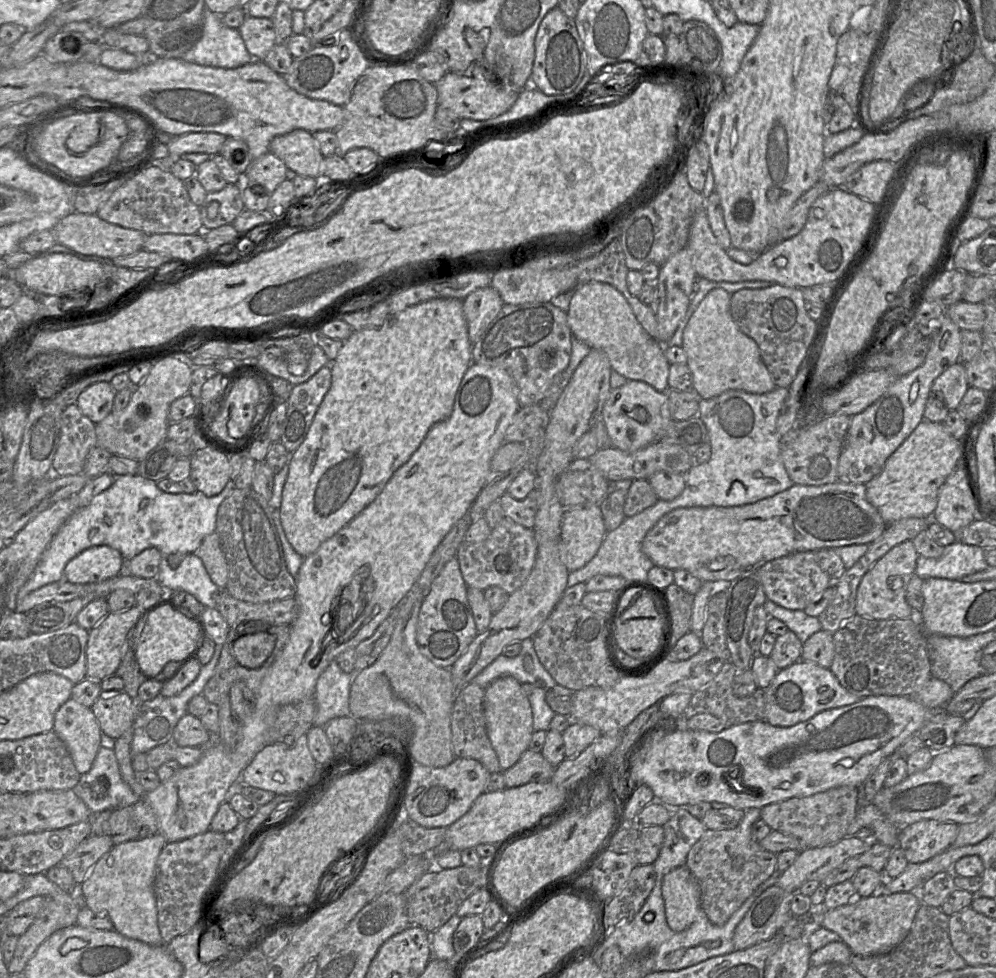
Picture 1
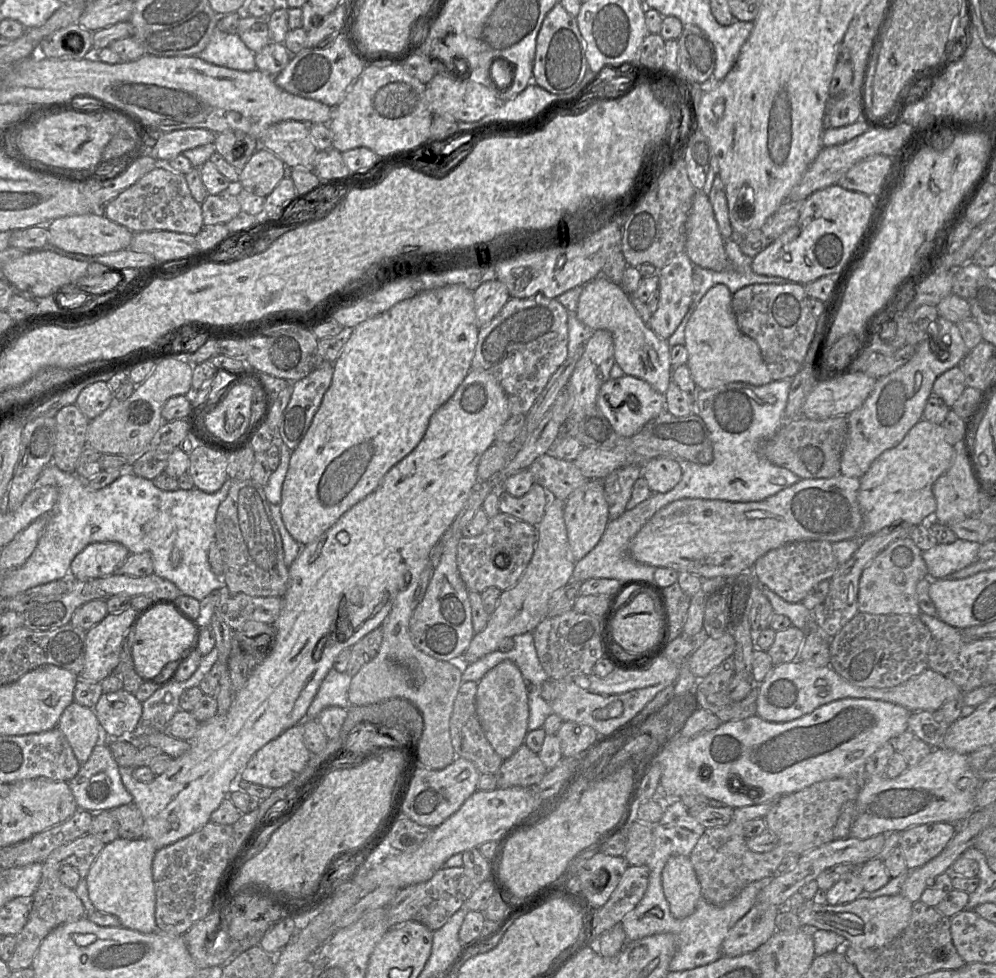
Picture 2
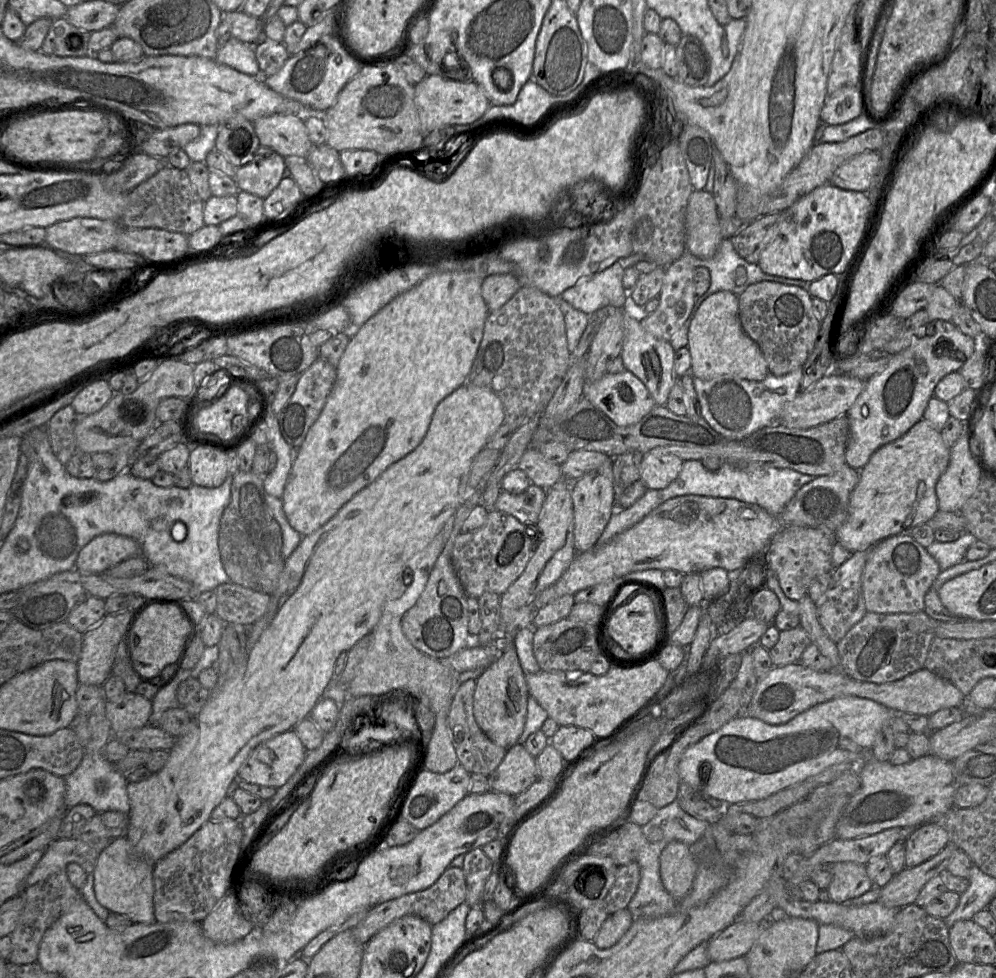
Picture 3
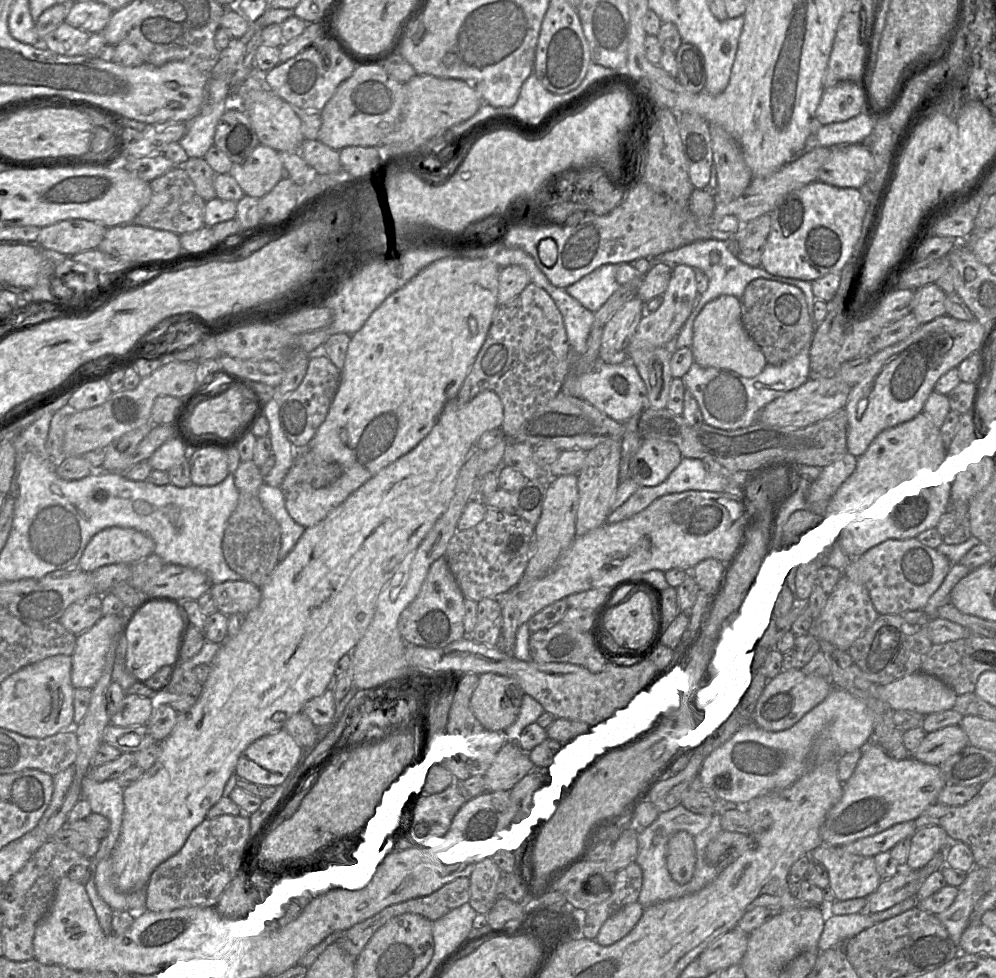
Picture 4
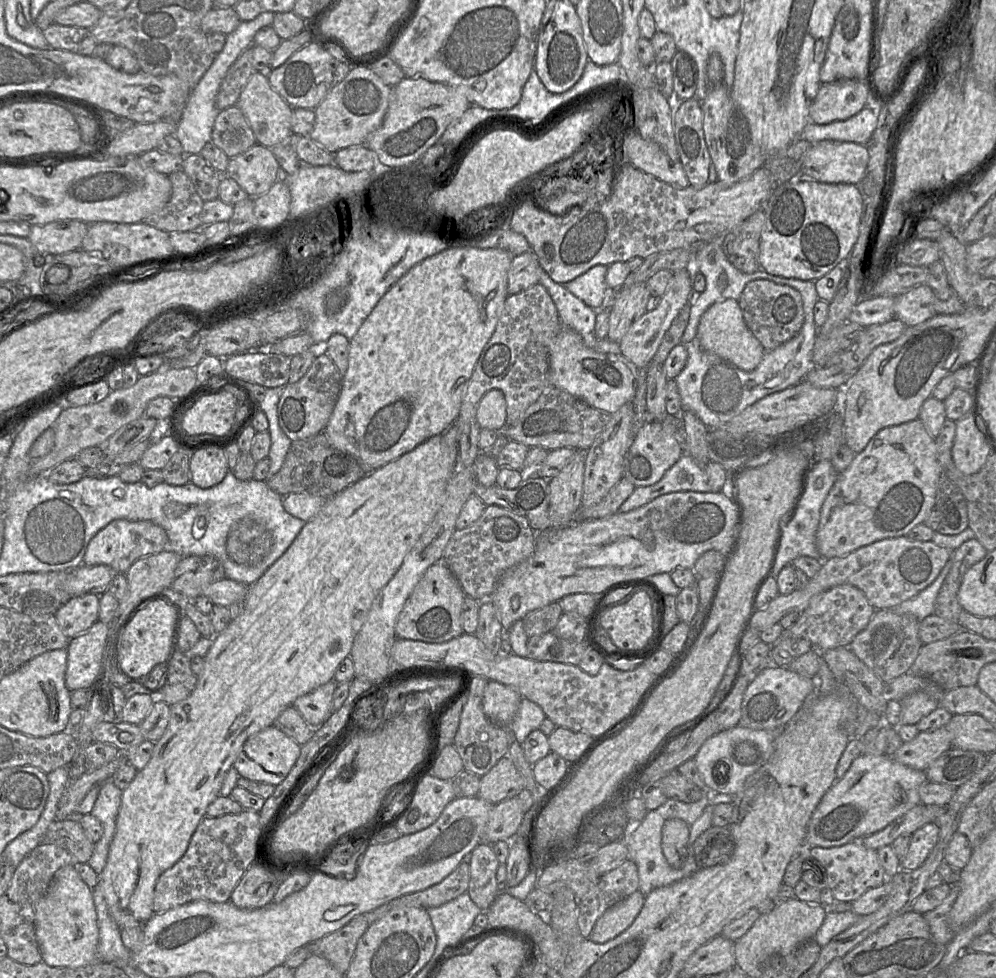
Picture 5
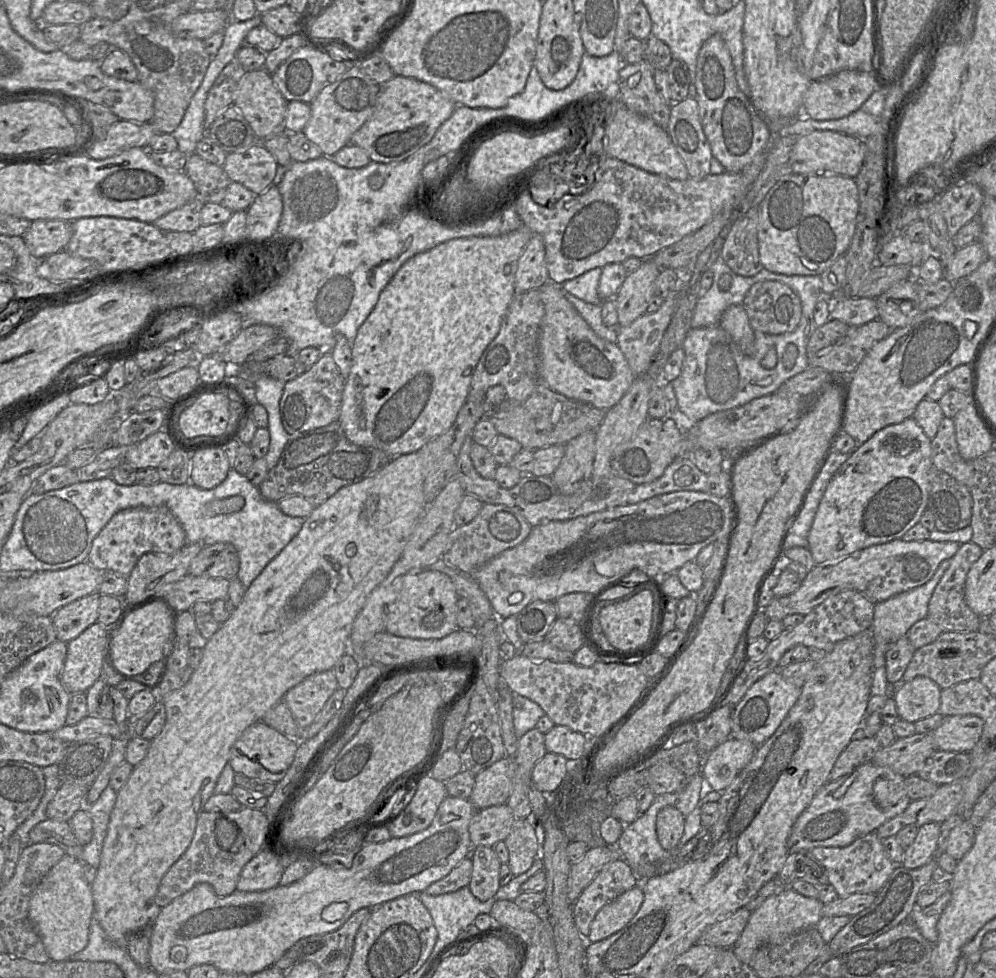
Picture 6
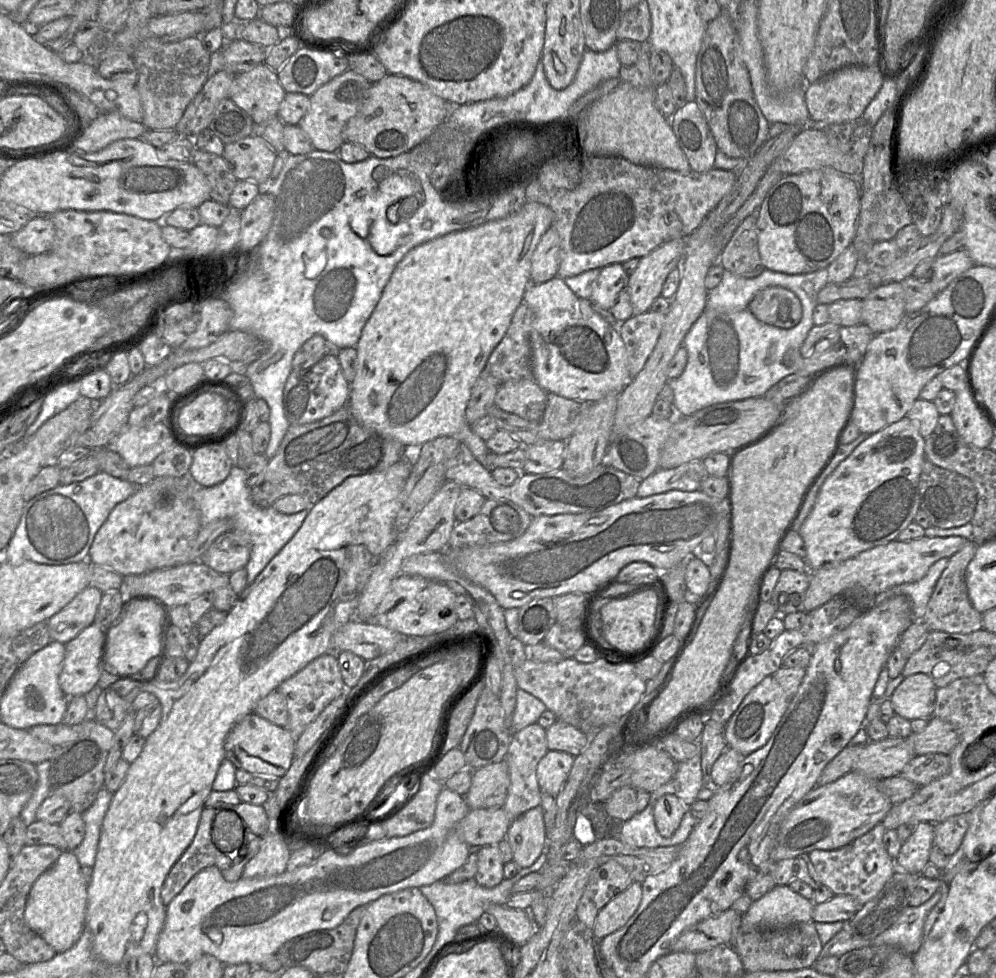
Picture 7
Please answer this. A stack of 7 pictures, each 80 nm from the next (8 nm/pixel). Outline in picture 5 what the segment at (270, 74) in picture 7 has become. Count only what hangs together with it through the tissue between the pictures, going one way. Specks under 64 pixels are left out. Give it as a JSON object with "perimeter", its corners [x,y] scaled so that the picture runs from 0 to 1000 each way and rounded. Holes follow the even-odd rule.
{"perimeter":[[[255,74],[243,92],[237,107],[243,113],[259,147],[268,151],[281,146],[294,148],[295,137],[292,132],[294,110],[273,90],[267,75]]]}

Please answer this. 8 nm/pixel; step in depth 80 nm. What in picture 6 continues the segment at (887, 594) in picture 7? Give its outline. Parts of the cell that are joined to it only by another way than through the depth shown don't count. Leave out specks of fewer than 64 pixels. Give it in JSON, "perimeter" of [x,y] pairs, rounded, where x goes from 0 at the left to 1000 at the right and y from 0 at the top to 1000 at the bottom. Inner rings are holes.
{"perimeter":[[[955,572],[946,574],[936,591],[926,599],[878,618],[877,636],[873,641],[873,644],[878,650],[878,685],[879,683],[889,680],[890,667],[893,662],[903,652],[909,650],[915,640],[931,630],[933,613],[939,600],[945,593],[950,583],[953,581],[954,577]]]}

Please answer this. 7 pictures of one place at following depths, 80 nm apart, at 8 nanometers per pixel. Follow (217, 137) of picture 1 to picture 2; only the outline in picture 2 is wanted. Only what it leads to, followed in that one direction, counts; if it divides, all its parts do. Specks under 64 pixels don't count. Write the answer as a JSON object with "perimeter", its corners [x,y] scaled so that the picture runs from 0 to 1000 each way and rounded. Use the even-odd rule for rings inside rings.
{"perimeter":[[[188,131],[163,135],[153,151],[153,158],[162,168],[168,168],[187,153],[215,146],[217,139],[217,136],[205,131]]]}

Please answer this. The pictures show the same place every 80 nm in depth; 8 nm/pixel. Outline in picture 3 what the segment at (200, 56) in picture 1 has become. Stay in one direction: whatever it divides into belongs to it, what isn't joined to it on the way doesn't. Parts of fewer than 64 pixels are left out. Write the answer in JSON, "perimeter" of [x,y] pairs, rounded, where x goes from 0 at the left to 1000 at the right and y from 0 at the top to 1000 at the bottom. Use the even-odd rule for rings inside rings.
{"perimeter":[[[232,38],[219,48],[216,61],[245,76],[262,79],[255,47]]]}

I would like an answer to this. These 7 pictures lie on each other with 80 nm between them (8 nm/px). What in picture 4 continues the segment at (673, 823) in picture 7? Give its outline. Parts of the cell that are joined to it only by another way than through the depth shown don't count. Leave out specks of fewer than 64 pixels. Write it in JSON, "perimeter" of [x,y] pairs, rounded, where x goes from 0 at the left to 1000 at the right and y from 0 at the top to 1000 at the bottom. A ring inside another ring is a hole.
{"perimeter":[[[681,850],[672,857],[668,882],[674,898],[681,904],[689,904],[694,900],[698,888],[695,854]]]}

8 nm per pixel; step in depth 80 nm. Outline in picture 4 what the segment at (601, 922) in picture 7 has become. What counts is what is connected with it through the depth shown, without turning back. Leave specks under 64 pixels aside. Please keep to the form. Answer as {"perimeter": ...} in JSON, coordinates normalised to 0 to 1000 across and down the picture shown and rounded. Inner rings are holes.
{"perimeter":[[[640,921],[626,926],[605,944],[597,962],[604,967],[621,962],[636,950],[646,931],[647,927]]]}

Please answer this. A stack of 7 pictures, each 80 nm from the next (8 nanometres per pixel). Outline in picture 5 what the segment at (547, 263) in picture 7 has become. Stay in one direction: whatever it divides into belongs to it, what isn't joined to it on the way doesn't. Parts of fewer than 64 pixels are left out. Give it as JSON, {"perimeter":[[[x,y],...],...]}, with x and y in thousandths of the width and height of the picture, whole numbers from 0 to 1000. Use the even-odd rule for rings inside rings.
{"perimeter":[[[535,257],[516,262],[509,280],[509,300],[516,302],[541,289],[544,273]]]}

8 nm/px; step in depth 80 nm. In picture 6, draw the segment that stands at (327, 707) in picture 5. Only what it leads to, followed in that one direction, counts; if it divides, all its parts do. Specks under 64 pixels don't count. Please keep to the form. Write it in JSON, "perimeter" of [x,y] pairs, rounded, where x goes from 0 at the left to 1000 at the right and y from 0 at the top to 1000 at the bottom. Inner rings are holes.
{"perimeter":[[[334,684],[310,690],[297,701],[290,704],[284,717],[291,724],[294,734],[300,745],[307,746],[315,737],[334,708],[339,703],[339,697]]]}

